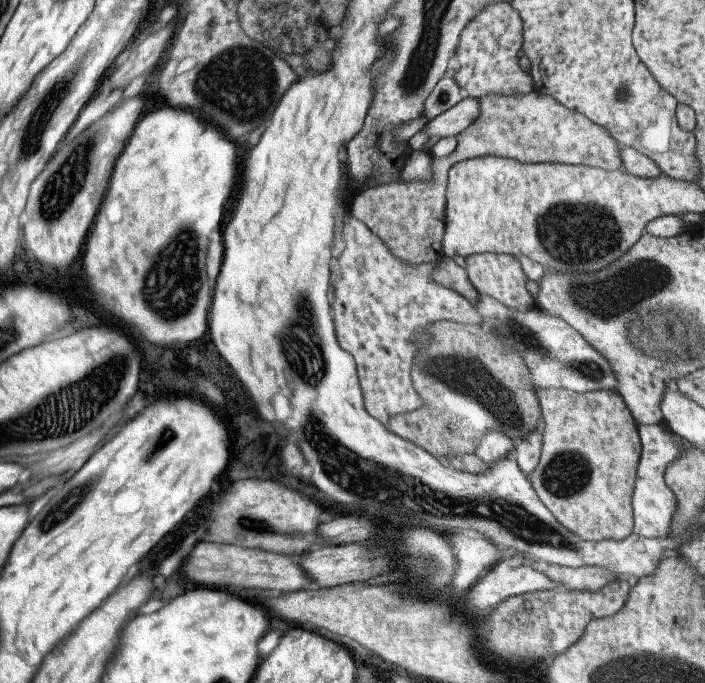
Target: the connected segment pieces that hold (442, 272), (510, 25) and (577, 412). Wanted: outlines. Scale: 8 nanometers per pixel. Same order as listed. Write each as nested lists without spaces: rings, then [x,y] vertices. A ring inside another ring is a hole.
[[[440,258],[437,262],[437,268],[431,272],[431,280],[441,284],[441,286],[447,286],[447,288],[453,288],[455,292],[459,292],[469,304],[477,304],[477,292],[467,278],[464,268],[459,267],[453,260],[445,260]]]
[[[496,2],[485,6],[473,20],[463,27],[456,48],[459,69],[455,70],[452,78],[461,88],[463,97],[471,96],[477,101],[488,94],[527,93],[535,89],[530,73],[517,66],[521,51],[523,32],[521,20],[517,12],[505,4]]]
[[[562,388],[536,390],[537,405],[541,409],[541,452],[537,466],[527,476],[533,492],[553,518],[581,540],[623,540],[632,532],[631,496],[641,454],[636,422],[617,392],[595,390],[574,393]]]

